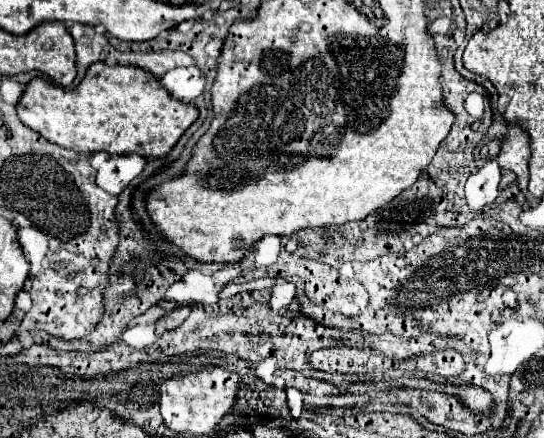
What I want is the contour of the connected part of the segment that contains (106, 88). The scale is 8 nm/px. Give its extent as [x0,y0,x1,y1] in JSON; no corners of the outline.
[17,62,199,158]

